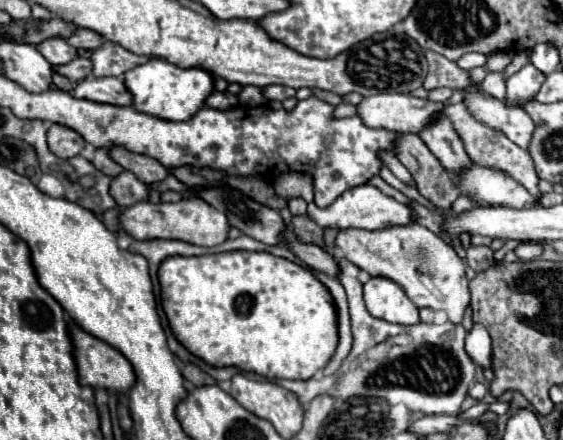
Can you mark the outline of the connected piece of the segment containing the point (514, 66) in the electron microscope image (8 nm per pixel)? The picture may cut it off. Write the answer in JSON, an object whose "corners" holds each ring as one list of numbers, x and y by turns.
{"corners":[[517,52,515,58,513,58,513,62,503,70,503,72,505,72,505,78,509,78,509,76,515,74,517,70,521,70,521,68,527,64,527,60,529,60,529,58,527,58,527,52]]}

